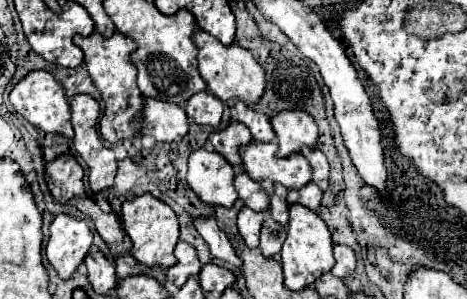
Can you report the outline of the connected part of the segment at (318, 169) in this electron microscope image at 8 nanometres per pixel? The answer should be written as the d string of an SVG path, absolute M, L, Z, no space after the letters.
M302 149L302 155L306 157L306 161L312 167L312 181L322 191L326 191L328 189L328 171L330 171L328 161L326 161L326 155L320 149Z

